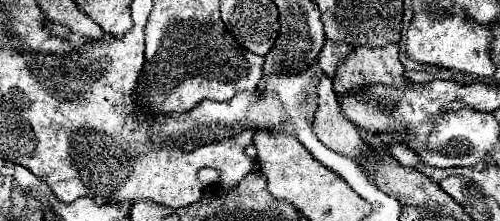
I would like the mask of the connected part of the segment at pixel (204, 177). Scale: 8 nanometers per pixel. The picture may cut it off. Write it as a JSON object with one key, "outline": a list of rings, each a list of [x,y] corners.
{"outline":[[[213,168],[201,169],[198,173],[199,180],[204,187],[216,183],[219,176],[219,171]]]}

